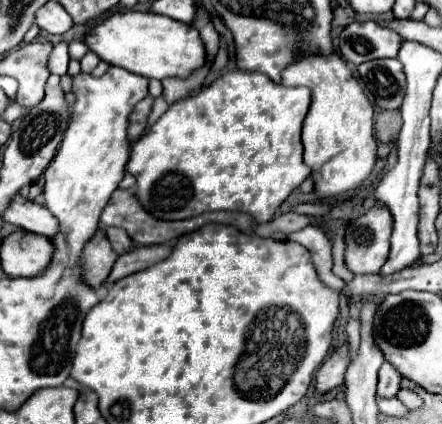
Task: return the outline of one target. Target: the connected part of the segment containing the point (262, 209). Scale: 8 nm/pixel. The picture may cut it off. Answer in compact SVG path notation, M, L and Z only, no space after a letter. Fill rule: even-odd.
M228 72L208 88L174 102L162 118L132 146L128 172L136 178L140 204L156 218L186 220L202 212L226 210L248 212L258 224L270 222L280 204L308 176L310 168L302 162L302 122L308 114L312 96L308 88L288 88L274 84L260 72Z

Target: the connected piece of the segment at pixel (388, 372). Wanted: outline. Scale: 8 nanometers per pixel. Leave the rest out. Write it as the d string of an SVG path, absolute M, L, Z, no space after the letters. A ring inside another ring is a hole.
M384 362L380 368L380 378L378 378L378 396L380 398L396 398L400 390L400 374Z

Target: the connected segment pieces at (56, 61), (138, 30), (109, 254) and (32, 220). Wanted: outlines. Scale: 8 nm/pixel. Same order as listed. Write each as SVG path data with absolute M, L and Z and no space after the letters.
M60 42L54 46L52 54L50 54L50 60L48 60L48 70L52 74L58 74L58 76L64 76L66 70L68 70L68 44L66 42Z
M114 12L100 22L96 22L84 36L88 50L98 54L100 60L126 68L128 72L136 72L146 78L168 78L180 76L186 78L192 70L204 64L204 46L194 26L172 20L168 16L152 14L152 12Z
M100 228L94 238L86 244L82 252L82 262L84 262L84 282L88 282L92 288L100 288L104 280L108 278L114 262L116 262L116 252L112 250L106 230Z
M22 196L12 198L8 204L8 210L4 210L4 220L8 224L14 224L18 228L42 234L42 236L54 236L58 232L58 220L40 204L34 204Z

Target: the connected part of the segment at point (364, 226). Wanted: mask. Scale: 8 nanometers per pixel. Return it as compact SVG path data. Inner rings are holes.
M374 204L346 228L346 268L354 274L378 272L388 260L388 238L392 234L392 214L386 206Z

